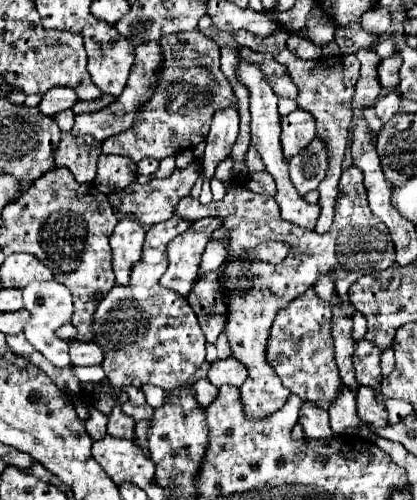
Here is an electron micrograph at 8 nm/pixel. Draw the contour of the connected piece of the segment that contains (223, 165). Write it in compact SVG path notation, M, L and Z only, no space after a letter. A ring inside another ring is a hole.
M232 156L224 158L224 162L218 162L218 168L214 172L214 178L222 180L224 184L230 182L230 178L232 178L232 166L234 166L234 158Z

